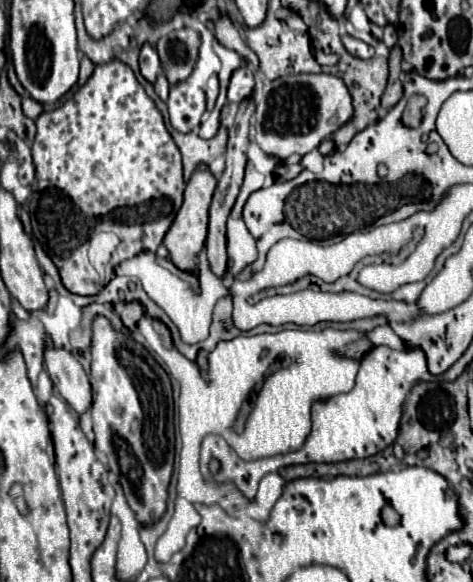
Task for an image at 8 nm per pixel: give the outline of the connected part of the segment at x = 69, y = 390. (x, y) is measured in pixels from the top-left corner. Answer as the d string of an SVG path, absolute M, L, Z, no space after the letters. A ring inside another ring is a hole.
M45 350L45 368L59 392L59 396L71 406L71 410L81 416L93 406L93 388L83 366L75 354L67 350Z

